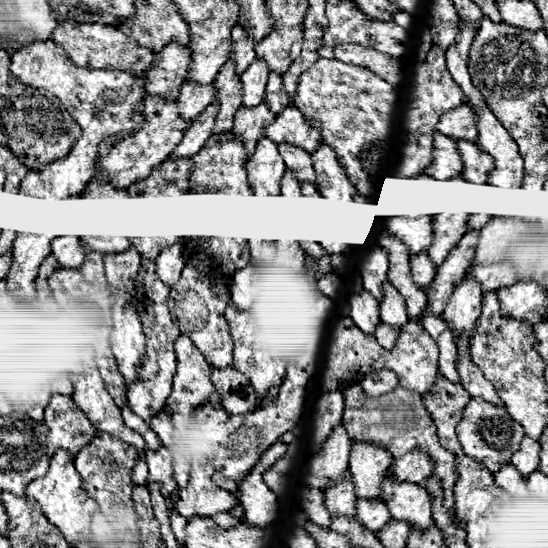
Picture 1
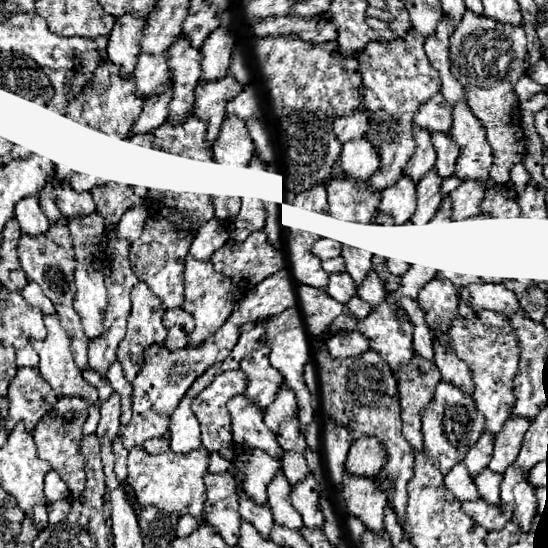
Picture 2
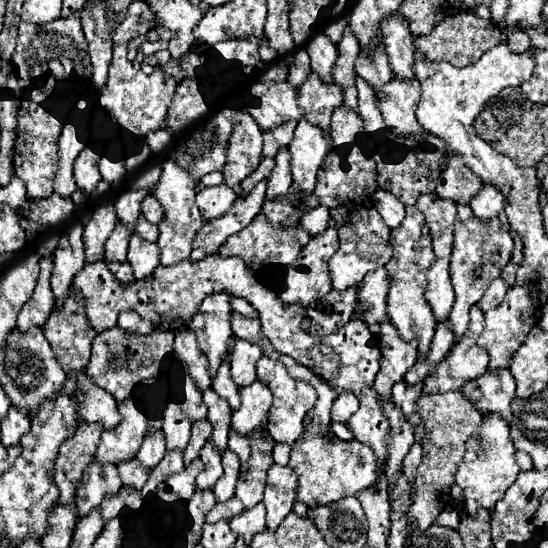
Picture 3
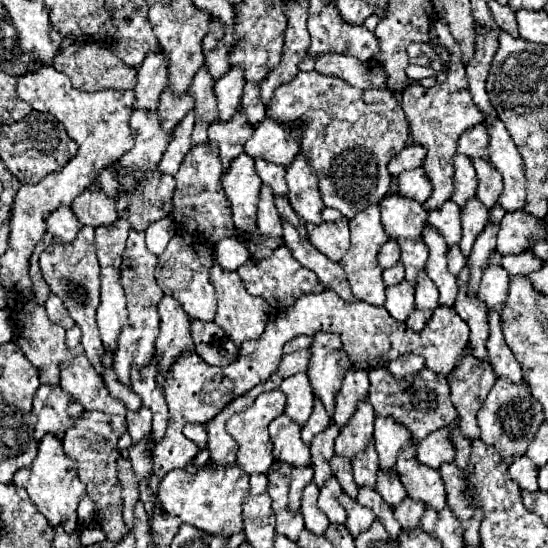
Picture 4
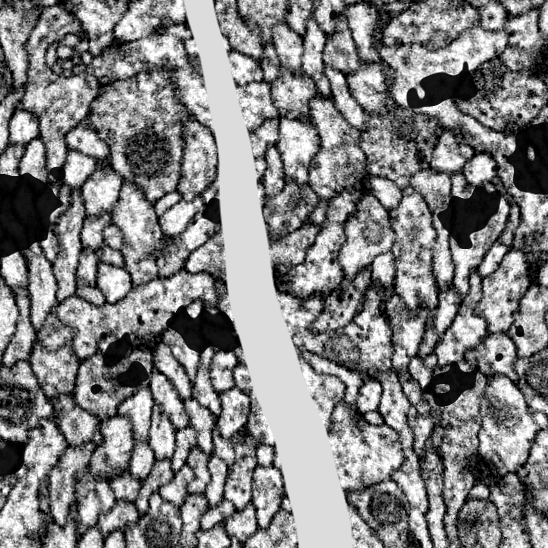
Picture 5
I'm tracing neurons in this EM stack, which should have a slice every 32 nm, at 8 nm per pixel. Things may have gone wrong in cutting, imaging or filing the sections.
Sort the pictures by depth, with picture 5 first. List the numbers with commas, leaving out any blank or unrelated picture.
5, 3, 4, 1, 2

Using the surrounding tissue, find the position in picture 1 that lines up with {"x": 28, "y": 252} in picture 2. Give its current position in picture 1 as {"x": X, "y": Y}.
{"x": 61, "y": 285}

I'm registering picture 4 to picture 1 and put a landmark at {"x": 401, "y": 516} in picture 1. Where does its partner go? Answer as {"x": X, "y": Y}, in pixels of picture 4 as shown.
{"x": 417, "y": 500}

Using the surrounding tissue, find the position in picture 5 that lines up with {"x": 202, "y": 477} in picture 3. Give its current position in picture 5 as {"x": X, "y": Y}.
{"x": 193, "y": 486}

